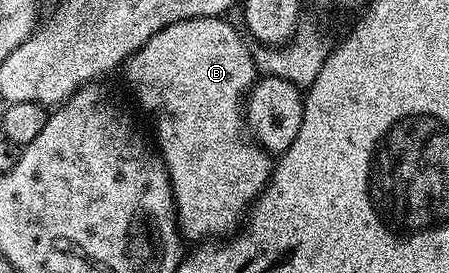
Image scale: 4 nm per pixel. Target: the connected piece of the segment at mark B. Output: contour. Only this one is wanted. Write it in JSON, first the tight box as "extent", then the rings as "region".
{"extent":[123,16,274,244],"region":[[[224,16],[219,18],[187,18],[181,22],[170,24],[165,30],[157,32],[146,45],[134,51],[123,67],[123,70],[125,69],[124,78],[128,81],[128,86],[132,89],[137,104],[152,117],[152,126],[156,129],[157,143],[155,142],[155,145],[158,147],[160,159],[164,161],[164,167],[168,170],[168,179],[172,185],[172,203],[176,205],[178,229],[187,241],[189,238],[189,243],[192,244],[199,244],[205,240],[220,240],[231,235],[243,223],[252,203],[268,185],[274,165],[273,155],[269,154],[259,142],[255,141],[253,135],[246,129],[246,99],[249,90],[257,81],[258,71],[245,35],[239,29],[236,31],[227,22],[228,20]]]}

